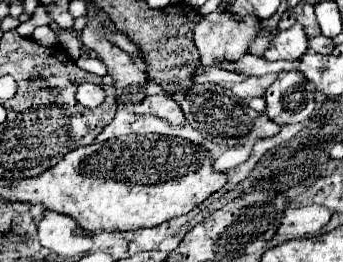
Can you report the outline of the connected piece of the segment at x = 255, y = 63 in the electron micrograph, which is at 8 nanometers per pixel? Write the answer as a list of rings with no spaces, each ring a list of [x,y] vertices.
[[[247,53],[247,55],[243,55],[243,59],[237,59],[237,61],[223,61],[223,59],[219,59],[219,65],[217,67],[219,69],[225,69],[225,71],[235,71],[235,73],[243,73],[243,75],[251,77],[251,75],[279,73],[279,71],[296,69],[296,61],[279,60],[271,62],[263,59],[263,57],[255,57],[255,55]]]

